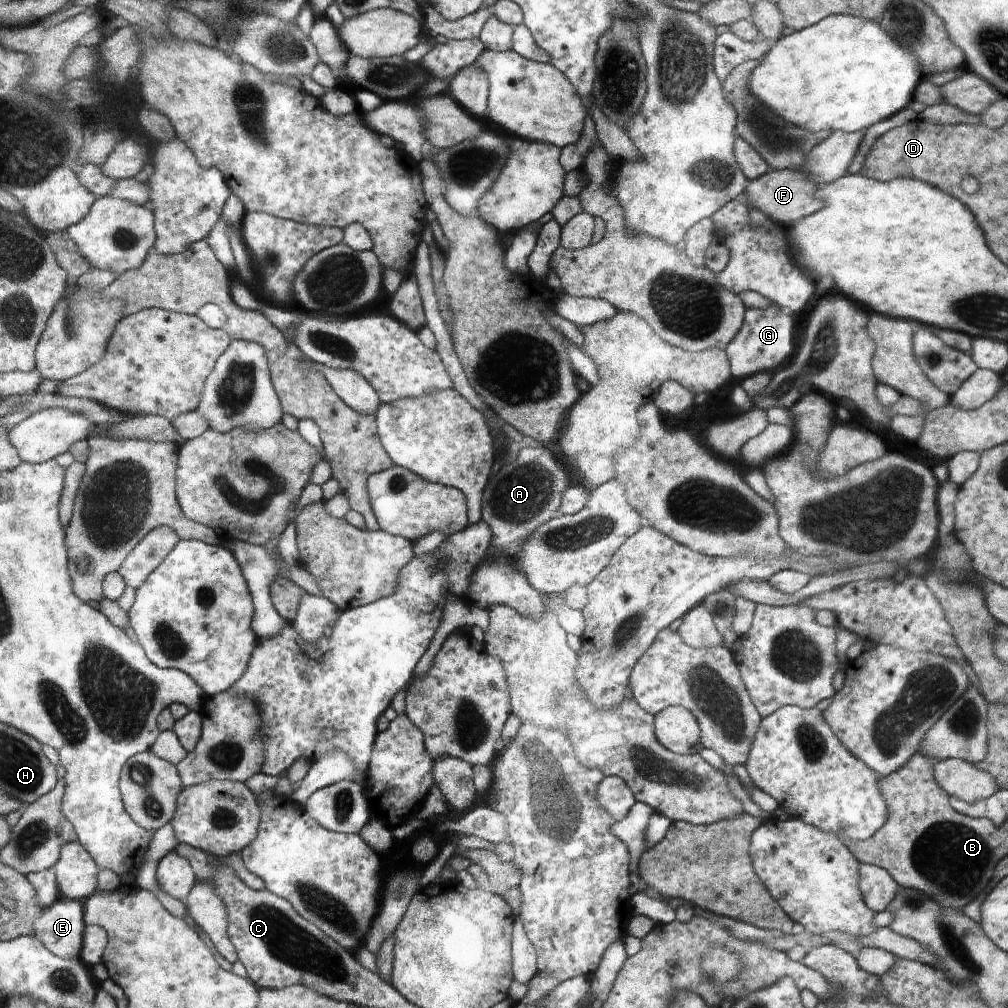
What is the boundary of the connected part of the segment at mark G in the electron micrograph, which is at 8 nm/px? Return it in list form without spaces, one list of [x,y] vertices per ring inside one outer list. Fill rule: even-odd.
[[[770,303],[764,308],[749,308],[748,322],[744,323],[744,334],[726,346],[728,358],[731,358],[732,376],[741,381],[746,376],[752,376],[762,370],[776,370],[788,356],[790,356],[790,330],[792,330],[792,317],[782,308]]]

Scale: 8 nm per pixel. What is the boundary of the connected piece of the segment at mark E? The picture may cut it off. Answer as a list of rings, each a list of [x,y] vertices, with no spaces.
[[[62,897],[45,910],[37,922],[36,936],[56,954],[80,958],[86,934],[84,912],[83,901]]]

